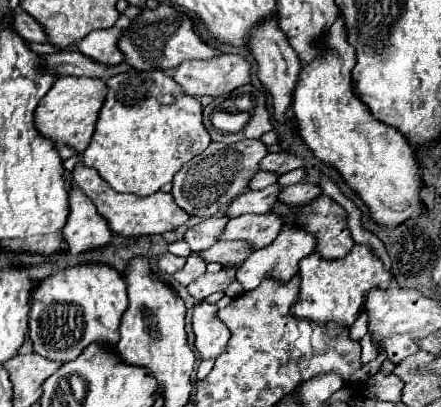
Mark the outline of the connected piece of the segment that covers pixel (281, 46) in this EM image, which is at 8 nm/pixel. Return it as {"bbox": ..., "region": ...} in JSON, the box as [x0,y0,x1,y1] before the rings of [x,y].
{"bbox":[249,16,301,122],"region":[[[273,16],[273,20],[269,20],[269,24],[261,24],[261,28],[257,28],[257,32],[253,32],[253,40],[249,40],[249,50],[259,64],[257,78],[261,80],[263,88],[273,98],[275,120],[277,122],[289,122],[287,110],[293,104],[293,92],[295,92],[295,86],[299,80],[301,62],[297,60],[297,52],[293,52],[293,48],[289,48],[287,36],[277,28],[277,16]]]}

